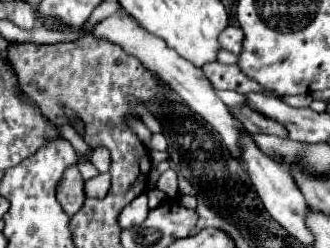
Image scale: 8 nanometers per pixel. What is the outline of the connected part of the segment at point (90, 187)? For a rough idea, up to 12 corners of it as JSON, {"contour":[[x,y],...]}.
{"contour":[[109,173],[85,181],[87,197],[103,199],[111,187]]}

